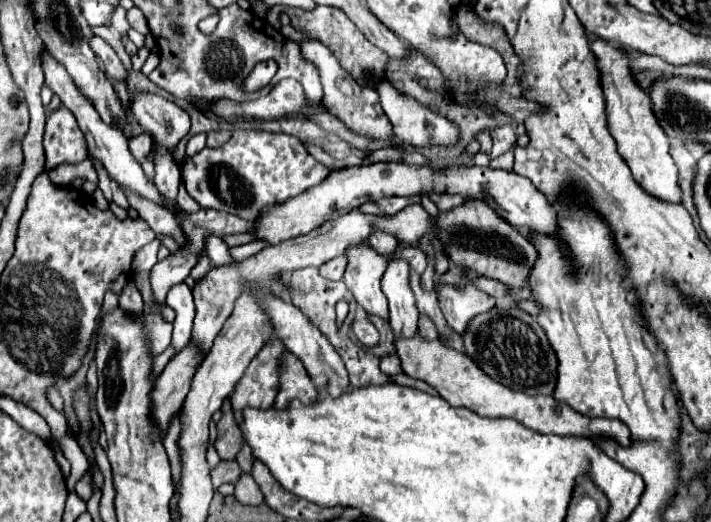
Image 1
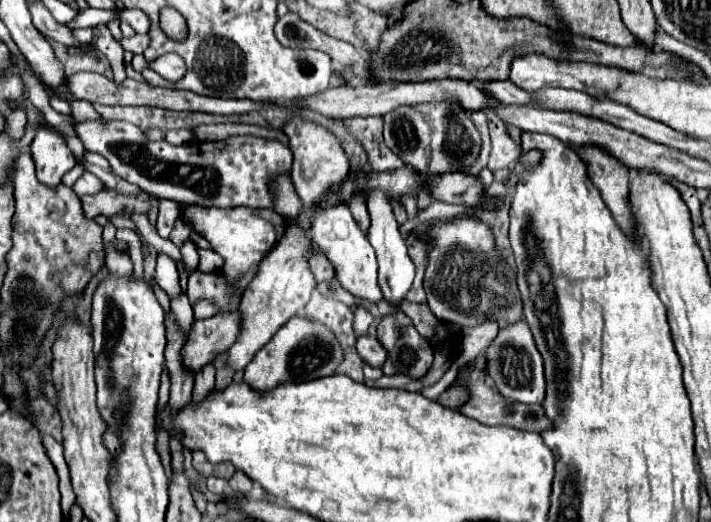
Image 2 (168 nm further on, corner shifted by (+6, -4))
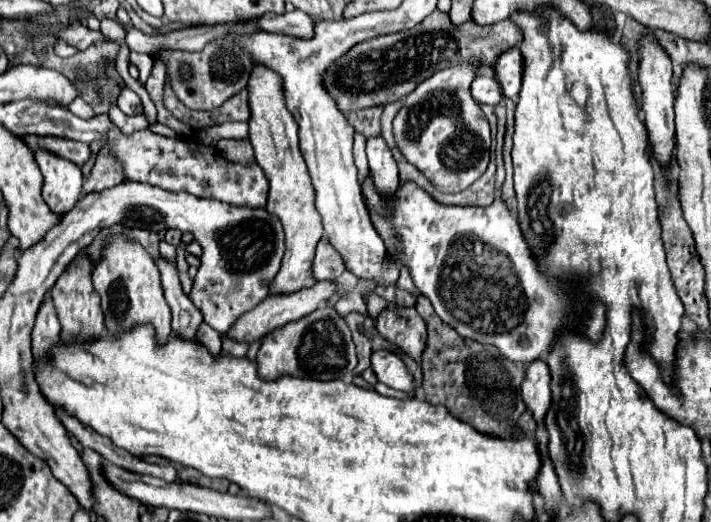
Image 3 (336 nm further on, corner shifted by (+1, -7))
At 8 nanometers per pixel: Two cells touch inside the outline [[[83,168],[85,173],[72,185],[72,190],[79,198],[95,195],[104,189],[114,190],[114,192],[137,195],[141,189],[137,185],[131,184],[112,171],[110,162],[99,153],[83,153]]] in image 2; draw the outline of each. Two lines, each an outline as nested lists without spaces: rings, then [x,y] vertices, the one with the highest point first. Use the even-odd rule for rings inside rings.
[[[87,150],[83,155],[85,172],[90,172],[90,174],[96,176],[105,185],[104,189],[114,190],[114,192],[127,195],[140,194],[141,189],[137,185],[122,180],[122,177],[119,177],[112,171],[110,162],[106,160],[106,157],[99,153],[88,152]]]
[[[85,172],[80,178],[72,185],[72,190],[76,193],[79,198],[86,196],[95,195],[104,190],[105,185],[100,182],[96,176]]]

